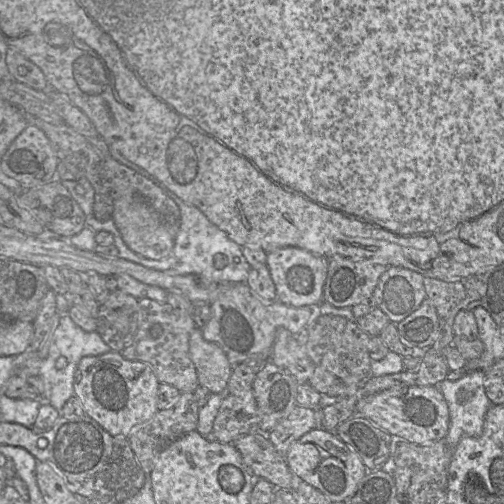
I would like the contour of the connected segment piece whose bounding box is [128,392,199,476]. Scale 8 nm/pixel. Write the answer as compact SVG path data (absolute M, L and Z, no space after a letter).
M183 392L179 400L165 410L158 410L148 421L136 425L128 435L128 441L134 455L145 475L151 475L155 461L159 454L170 444L184 435L197 430L199 408L193 393Z

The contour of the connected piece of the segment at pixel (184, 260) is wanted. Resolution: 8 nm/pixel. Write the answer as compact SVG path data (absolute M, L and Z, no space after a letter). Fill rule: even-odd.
M86 177L75 181L63 180L60 182L67 188L72 198L83 211L86 226L95 232L106 231L113 235L114 245L119 251L120 258L143 265L147 268L162 271L169 275L197 274L208 281L216 283L246 283L251 267L242 254L242 247L231 240L225 232L211 223L197 207L186 204L174 193L172 200L177 204L181 215L181 224L175 237L174 247L168 257L161 260L152 260L144 258L128 248L121 238L120 232L116 228L112 218L107 221L99 221L94 217L93 203L95 193L94 188ZM77 185L84 187L84 195L79 195L76 192L75 187Z

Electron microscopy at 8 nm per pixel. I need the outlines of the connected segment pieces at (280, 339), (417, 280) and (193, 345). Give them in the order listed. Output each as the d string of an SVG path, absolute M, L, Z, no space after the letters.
M283 327L276 332L270 361L288 372L298 385L309 384L316 366L307 354L306 347L300 345L296 336Z
M388 266L372 294L376 307L380 308L392 323L401 322L417 310L427 298L423 278L423 275L408 268Z
M196 327L190 334L189 353L197 371L199 385L212 394L225 392L232 368L222 348L214 342L206 341L201 329Z

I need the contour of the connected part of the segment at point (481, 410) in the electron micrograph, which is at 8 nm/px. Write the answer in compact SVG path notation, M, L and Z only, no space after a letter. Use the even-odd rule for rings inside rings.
M475 370L467 372L457 380L445 379L434 386L442 393L448 405L450 427L445 436L445 441L454 449L461 439L465 437L477 437L483 432L486 412L493 405L485 392L485 377L484 371Z

